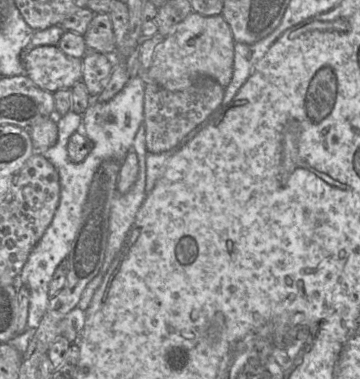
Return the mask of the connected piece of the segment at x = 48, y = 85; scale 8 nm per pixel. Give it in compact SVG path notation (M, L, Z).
M38 46L24 56L25 75L39 88L54 93L82 80L82 58L66 55L58 46Z

